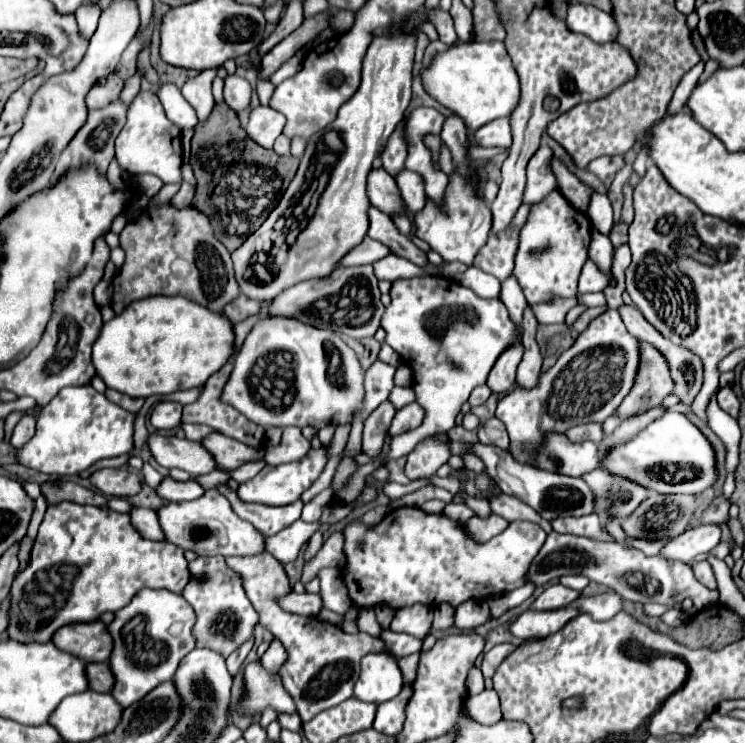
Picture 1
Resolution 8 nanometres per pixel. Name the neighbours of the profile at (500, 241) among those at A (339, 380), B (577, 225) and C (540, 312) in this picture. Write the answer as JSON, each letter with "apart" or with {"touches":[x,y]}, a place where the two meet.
{"A":"apart","B":{"touches":[519,236]},"C":"apart"}

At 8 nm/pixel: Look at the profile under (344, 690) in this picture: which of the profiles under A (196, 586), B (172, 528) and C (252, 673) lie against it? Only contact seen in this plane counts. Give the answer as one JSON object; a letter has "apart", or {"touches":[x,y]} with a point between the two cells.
{"A":{"touches":[243,588]},"B":{"touches":[246,555]},"C":{"touches":[288,692]}}

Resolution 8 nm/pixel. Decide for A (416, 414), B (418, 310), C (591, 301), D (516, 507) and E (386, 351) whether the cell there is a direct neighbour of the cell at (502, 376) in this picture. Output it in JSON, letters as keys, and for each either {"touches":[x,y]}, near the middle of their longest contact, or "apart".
{"A":"apart","B":{"touches":[497,358]},"C":"apart","D":"apart","E":"apart"}

